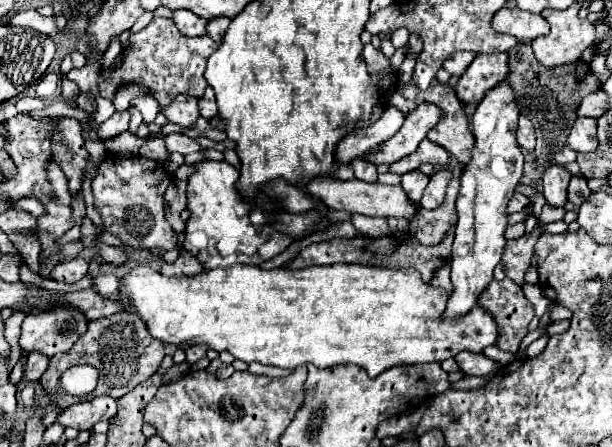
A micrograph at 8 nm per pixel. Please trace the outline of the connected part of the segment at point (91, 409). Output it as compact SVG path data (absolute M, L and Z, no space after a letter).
M97 397L63 409L57 415L55 423L81 431L81 429L91 429L97 421L111 419L113 415L117 415L117 401L113 397Z

